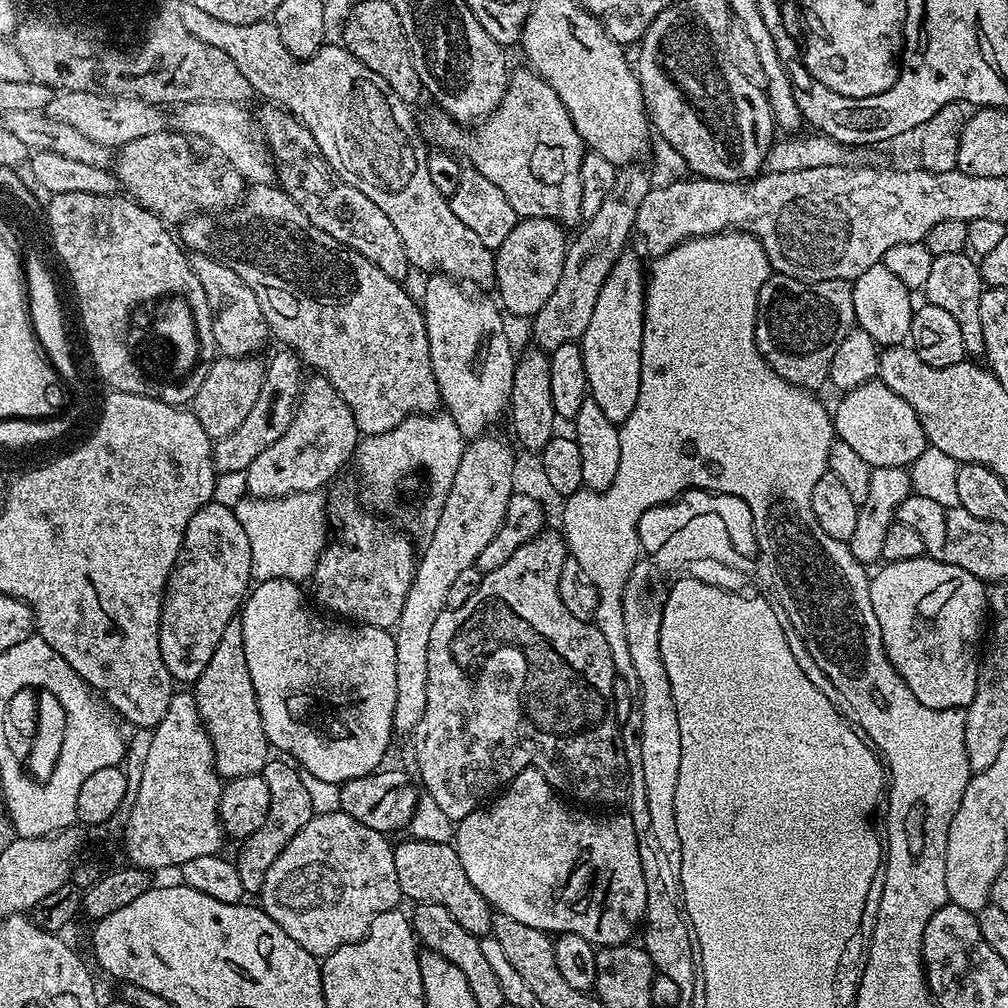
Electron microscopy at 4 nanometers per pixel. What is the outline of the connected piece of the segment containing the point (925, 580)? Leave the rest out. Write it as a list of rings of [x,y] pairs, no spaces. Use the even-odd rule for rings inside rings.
[[[927,554],[883,566],[885,568],[870,580],[870,606],[874,606],[878,626],[882,626],[882,642],[888,661],[896,667],[896,673],[922,706],[934,710],[967,709],[968,704],[974,702],[976,679],[980,673],[976,643],[980,640],[980,631],[986,628],[988,592],[985,581],[970,574],[970,570],[962,570],[962,566],[938,562]]]

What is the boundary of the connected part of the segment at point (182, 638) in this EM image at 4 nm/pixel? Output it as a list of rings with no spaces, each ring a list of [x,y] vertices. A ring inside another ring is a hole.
[[[219,502],[202,506],[186,526],[180,553],[164,587],[162,651],[173,681],[181,680],[181,685],[188,686],[206,670],[222,630],[237,619],[252,583],[250,538],[246,538],[235,511]]]

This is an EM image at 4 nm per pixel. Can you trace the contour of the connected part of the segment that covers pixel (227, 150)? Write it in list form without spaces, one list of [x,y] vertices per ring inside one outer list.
[[[196,100],[192,104],[181,104],[178,108],[178,128],[189,137],[201,136],[206,143],[213,144],[228,159],[225,160],[227,167],[240,173],[249,185],[271,184],[277,179],[278,168],[267,143],[254,127],[253,115],[251,118],[246,109],[247,107],[221,100]]]

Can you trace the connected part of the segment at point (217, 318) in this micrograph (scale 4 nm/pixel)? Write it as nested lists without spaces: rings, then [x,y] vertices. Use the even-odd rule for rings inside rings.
[[[192,252],[188,256],[190,266],[194,270],[194,278],[202,282],[202,290],[206,290],[206,302],[212,311],[212,329],[216,348],[225,356],[252,356],[270,340],[268,323],[262,314],[262,306],[258,306],[258,298],[254,298],[254,290],[223,264],[212,256],[201,252]]]

